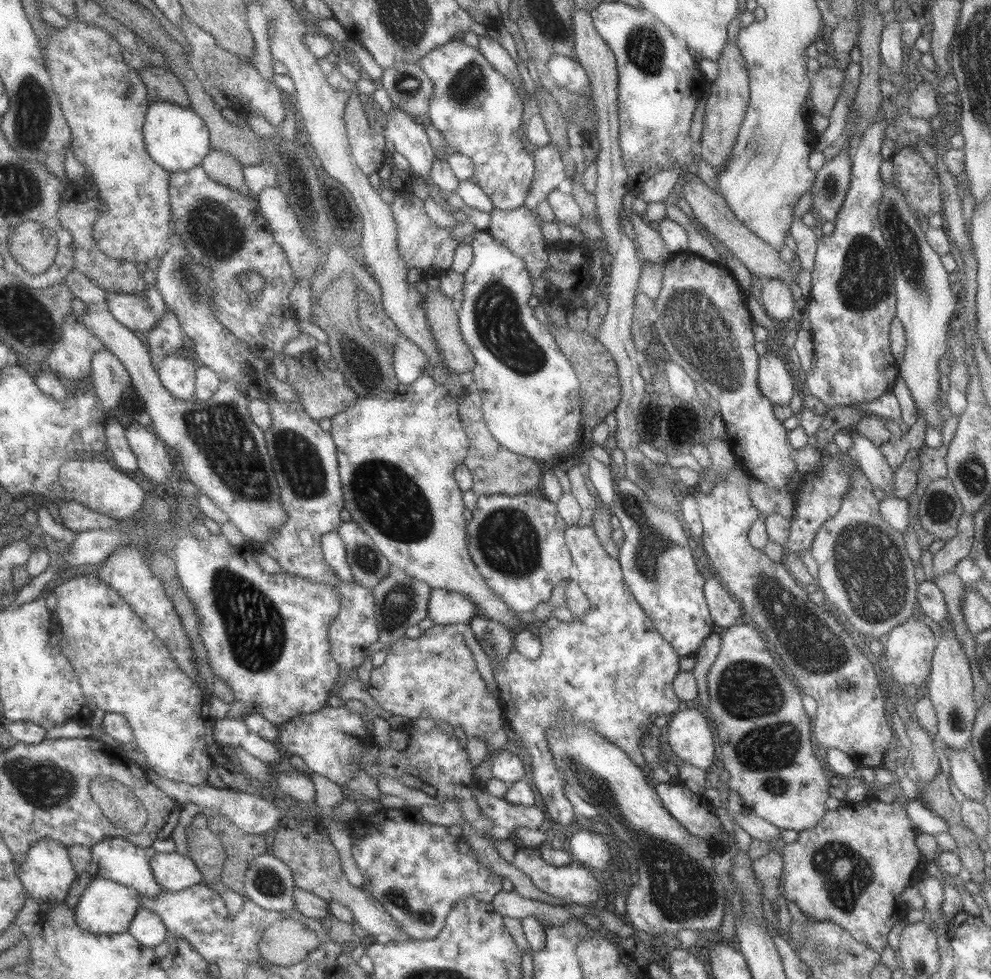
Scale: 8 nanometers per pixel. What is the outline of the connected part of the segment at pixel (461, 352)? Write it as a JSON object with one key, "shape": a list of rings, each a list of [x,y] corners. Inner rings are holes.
{"shape":[[[424,284],[426,295],[427,320],[437,347],[441,350],[443,364],[453,372],[463,374],[471,372],[476,367],[476,358],[472,348],[464,340],[461,331],[459,312],[453,306],[453,300],[444,292],[432,290],[429,284]]]}

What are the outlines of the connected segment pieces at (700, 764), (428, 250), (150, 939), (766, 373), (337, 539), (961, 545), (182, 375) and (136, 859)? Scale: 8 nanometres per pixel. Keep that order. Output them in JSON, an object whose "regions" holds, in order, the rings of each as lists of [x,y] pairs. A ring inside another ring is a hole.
{"regions":[[[[682,707],[671,716],[663,730],[666,743],[681,762],[701,771],[718,762],[711,728],[697,709]]],[[[393,178],[386,186],[396,195],[391,202],[391,208],[399,224],[400,250],[404,255],[403,258],[406,258],[406,266],[409,269],[421,269],[424,277],[442,277],[452,272],[453,263],[456,262],[456,250],[460,245],[459,241],[453,237],[453,231],[449,227],[437,226],[429,218],[425,210],[425,202],[411,190],[409,183],[399,184]]],[[[141,907],[131,924],[130,933],[144,946],[155,948],[168,940],[169,929],[159,913]]],[[[764,352],[758,358],[757,387],[770,404],[788,405],[795,387],[796,372],[783,355]]],[[[338,531],[328,532],[322,538],[322,550],[329,566],[337,572],[343,582],[356,582],[352,566],[349,564],[347,546]]],[[[962,512],[957,520],[955,534],[945,542],[941,550],[932,555],[933,579],[945,572],[954,572],[955,564],[968,556],[973,545],[974,522],[972,516]]],[[[171,353],[159,365],[159,374],[165,388],[180,400],[194,400],[197,388],[198,368],[193,360]]],[[[111,836],[91,849],[93,862],[91,862],[89,873],[93,878],[109,878],[114,882],[137,889],[140,896],[149,896],[149,898],[157,898],[163,892],[164,888],[156,880],[151,866],[153,856],[158,853],[155,847],[139,847],[126,838]]]]}

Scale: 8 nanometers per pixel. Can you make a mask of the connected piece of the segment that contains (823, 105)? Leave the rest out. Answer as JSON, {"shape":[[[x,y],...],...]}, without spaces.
{"shape":[[[834,66],[820,67],[815,72],[815,76],[810,79],[809,100],[811,100],[812,113],[829,117],[833,104],[842,90],[844,80],[843,73],[838,69]]]}

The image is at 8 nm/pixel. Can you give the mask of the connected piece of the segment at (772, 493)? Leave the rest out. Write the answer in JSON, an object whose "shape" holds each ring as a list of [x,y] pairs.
{"shape":[[[748,476],[748,479],[747,494],[749,494],[749,500],[762,518],[771,513],[779,513],[787,520],[793,518],[795,502],[792,495],[786,491],[771,489],[753,477]]]}

